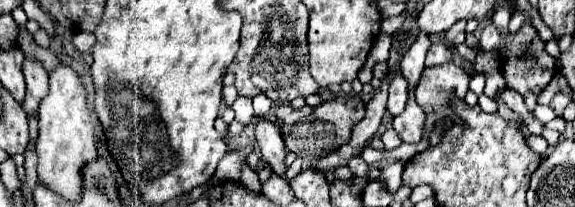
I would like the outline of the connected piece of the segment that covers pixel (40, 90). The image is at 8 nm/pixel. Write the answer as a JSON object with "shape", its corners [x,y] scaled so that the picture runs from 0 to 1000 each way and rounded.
{"shape":[[[47,275],[43,391],[47,391],[47,459],[40,478],[40,527],[47,536],[47,556],[64,565],[68,498],[82,459],[82,430],[85,430],[85,362],[75,333],[75,314],[57,275]]]}

